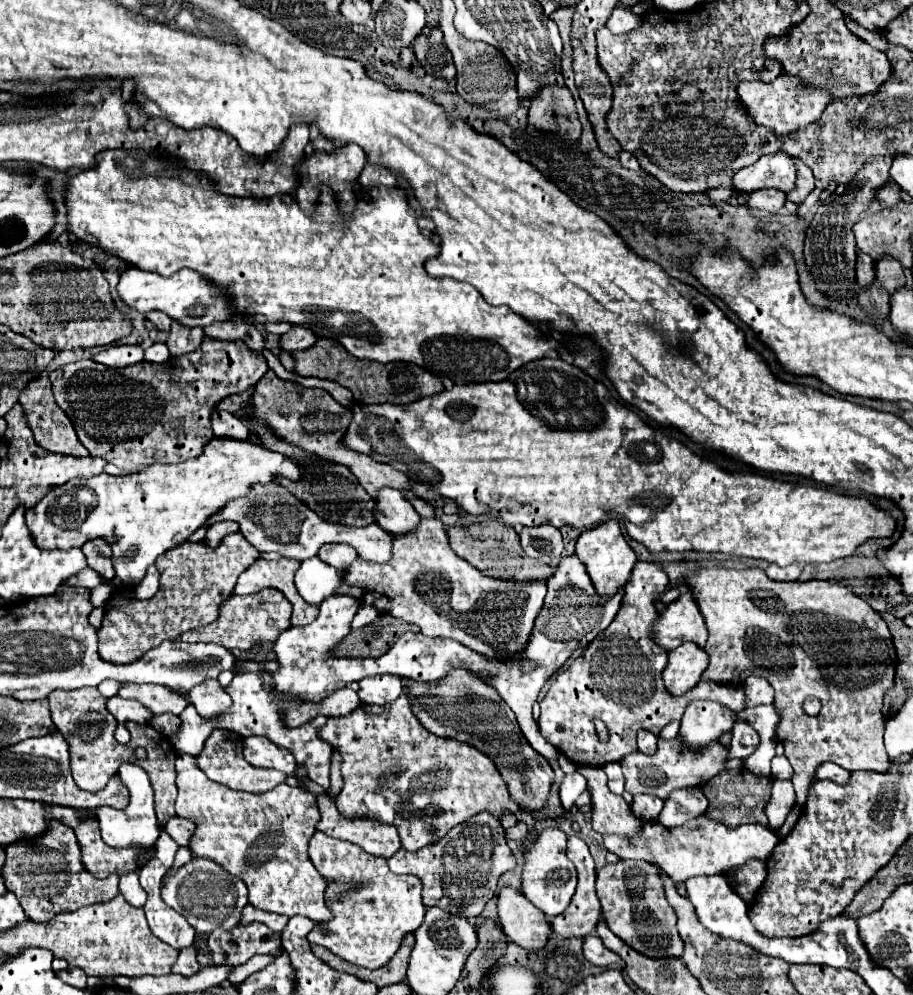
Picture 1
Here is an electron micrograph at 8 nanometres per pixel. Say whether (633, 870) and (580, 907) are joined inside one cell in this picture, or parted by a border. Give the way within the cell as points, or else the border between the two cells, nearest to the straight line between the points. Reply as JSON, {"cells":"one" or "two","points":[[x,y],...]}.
{"cells":"two","points":[[597,870],[595,890],[603,909],[603,918]]}

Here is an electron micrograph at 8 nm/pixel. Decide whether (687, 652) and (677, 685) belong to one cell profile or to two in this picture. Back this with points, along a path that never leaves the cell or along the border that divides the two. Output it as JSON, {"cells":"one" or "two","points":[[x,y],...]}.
{"cells":"one","points":[[687,669]]}

